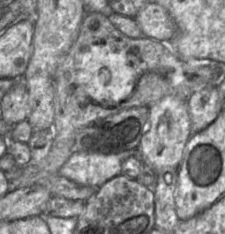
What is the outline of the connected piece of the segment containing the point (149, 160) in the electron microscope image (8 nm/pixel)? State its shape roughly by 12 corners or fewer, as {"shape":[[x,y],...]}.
{"shape":[[187,101],[149,107],[138,156],[156,173],[178,168],[191,136]]}

